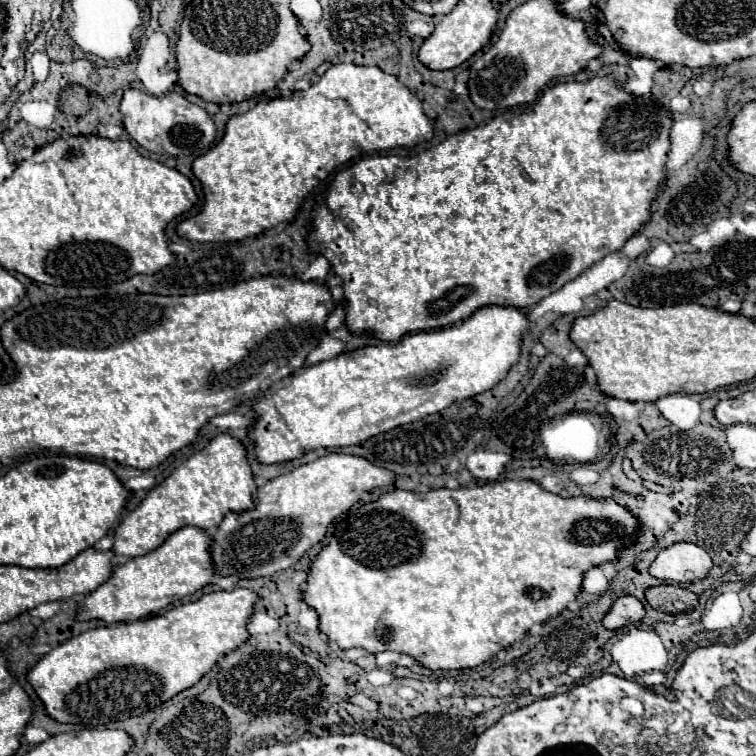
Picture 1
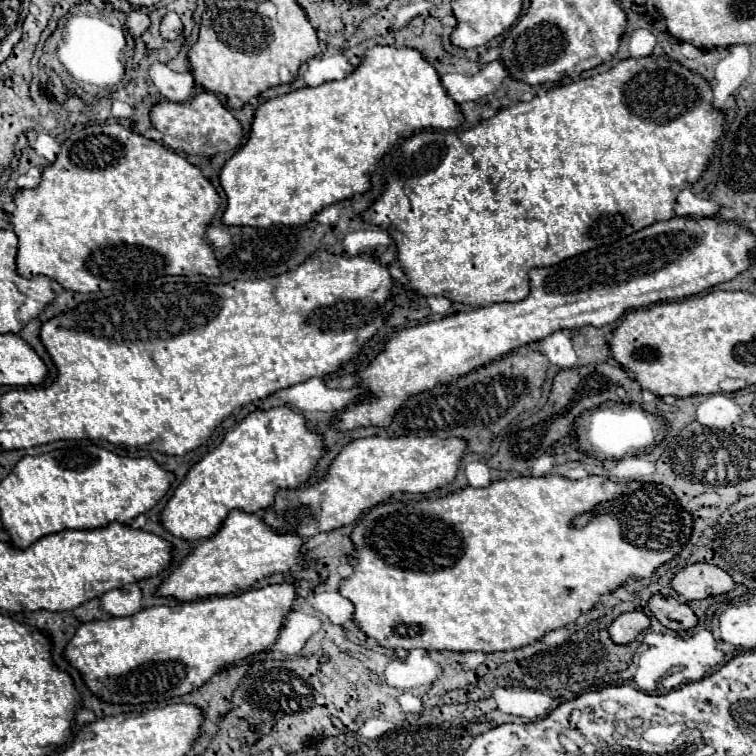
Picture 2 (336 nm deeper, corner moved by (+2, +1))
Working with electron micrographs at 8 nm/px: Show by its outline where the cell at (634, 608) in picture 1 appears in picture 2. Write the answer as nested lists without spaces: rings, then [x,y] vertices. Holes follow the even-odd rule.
[[[627,612],[609,626],[609,636],[615,644],[629,644],[647,628],[649,618],[643,612]]]

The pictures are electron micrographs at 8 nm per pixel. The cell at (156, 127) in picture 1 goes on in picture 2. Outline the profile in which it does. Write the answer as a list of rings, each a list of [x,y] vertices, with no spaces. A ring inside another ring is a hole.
[[[211,92],[197,94],[193,100],[183,104],[167,100],[159,102],[151,110],[151,122],[159,132],[165,134],[165,146],[195,156],[215,156],[219,152],[235,150],[243,138],[243,128],[239,120]]]

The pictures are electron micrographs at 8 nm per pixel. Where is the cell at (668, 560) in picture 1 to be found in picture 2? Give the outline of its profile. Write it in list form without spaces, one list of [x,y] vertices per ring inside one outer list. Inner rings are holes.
[[[693,564],[683,568],[673,580],[671,588],[685,596],[685,600],[705,600],[709,596],[727,594],[735,588],[733,578],[713,564]]]

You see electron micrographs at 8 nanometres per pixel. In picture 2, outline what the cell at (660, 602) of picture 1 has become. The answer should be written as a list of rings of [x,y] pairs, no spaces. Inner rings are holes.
[[[655,594],[651,600],[649,600],[649,610],[653,612],[653,616],[663,624],[667,626],[669,630],[675,630],[675,632],[683,632],[683,630],[689,630],[693,626],[697,626],[697,616],[695,612],[675,600],[675,598],[667,598],[667,596],[661,596],[661,594]]]

